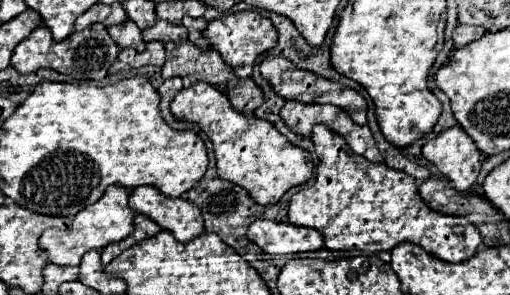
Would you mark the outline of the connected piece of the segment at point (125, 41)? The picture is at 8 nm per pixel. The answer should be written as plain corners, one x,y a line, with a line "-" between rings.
125,20
121,24
111,26
109,34
117,42
119,48
135,48
139,52
145,50
145,42
141,38
141,30
137,28
137,24
133,24
133,20

